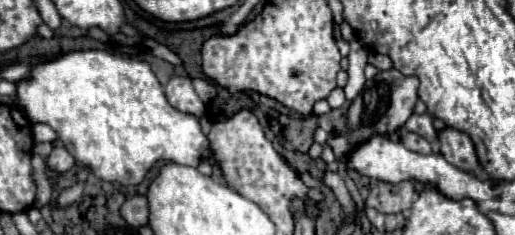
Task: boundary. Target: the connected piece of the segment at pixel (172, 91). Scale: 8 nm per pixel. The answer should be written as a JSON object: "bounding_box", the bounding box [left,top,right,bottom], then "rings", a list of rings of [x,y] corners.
{"bounding_box":[164,76,204,116],"rings":[[[172,76],[170,82],[164,86],[166,98],[168,102],[180,110],[180,112],[190,112],[194,116],[202,116],[204,112],[204,102],[200,100],[200,96],[194,92],[190,78],[184,76]]]}

